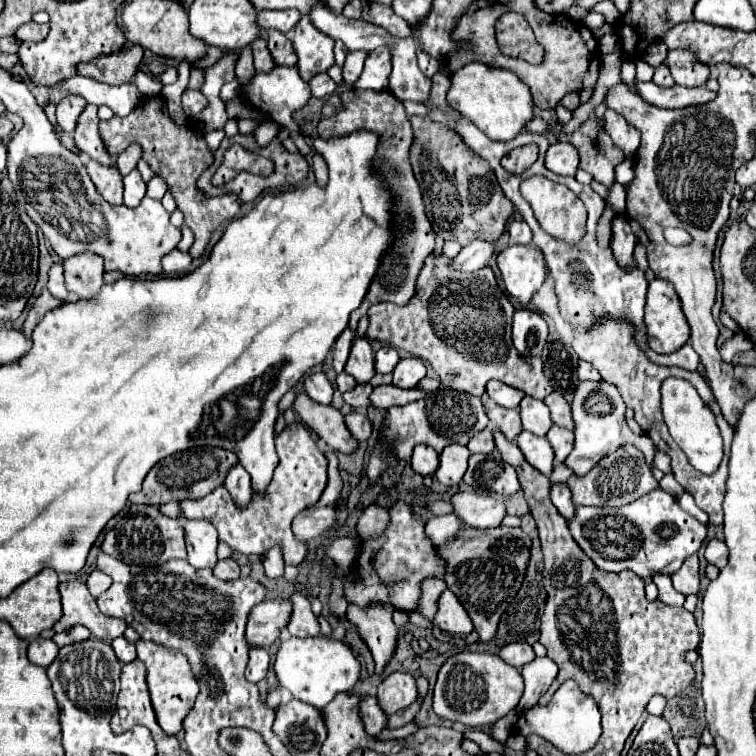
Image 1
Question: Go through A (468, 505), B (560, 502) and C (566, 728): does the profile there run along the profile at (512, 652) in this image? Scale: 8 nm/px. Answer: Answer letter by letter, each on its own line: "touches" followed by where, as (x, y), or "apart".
A: apart
B: apart
C: apart

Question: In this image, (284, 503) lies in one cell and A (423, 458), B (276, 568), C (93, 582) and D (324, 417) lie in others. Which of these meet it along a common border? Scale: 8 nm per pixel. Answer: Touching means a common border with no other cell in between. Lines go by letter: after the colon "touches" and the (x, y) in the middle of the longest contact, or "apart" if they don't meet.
A: apart
B: touches (280, 552)
C: apart
D: touches (309, 429)

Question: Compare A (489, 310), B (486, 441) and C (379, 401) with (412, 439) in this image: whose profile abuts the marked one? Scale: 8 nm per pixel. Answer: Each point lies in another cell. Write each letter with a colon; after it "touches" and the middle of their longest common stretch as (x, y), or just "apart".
A: touches (461, 391)
B: touches (475, 434)
C: touches (406, 403)

